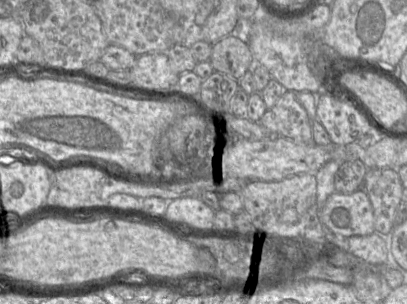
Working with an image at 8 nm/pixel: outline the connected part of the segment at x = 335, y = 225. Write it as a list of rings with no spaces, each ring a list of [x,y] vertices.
[[[362,187],[351,194],[334,192],[320,208],[319,218],[324,226],[344,237],[375,232],[373,207]]]

